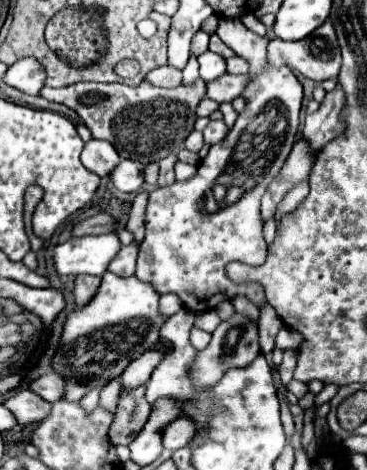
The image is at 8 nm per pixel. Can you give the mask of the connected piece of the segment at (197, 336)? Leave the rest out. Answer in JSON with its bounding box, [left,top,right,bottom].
[191,327,211,351]

